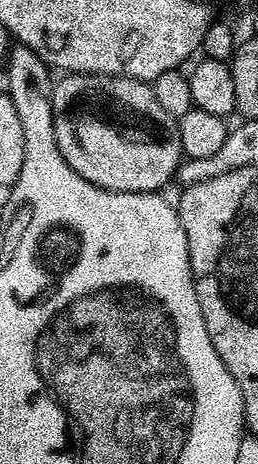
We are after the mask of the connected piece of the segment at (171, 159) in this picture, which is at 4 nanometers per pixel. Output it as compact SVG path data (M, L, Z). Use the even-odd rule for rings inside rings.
M66 74L61 77L63 80L59 84L53 85L54 93L50 101L52 102L52 114L54 115L54 133L58 149L63 158L84 178L88 183L95 184L97 188L106 188L109 192L153 192L162 190L169 180L175 179L178 165L182 163L182 147L180 146L180 134L178 133L178 122L175 117L160 107L160 102L156 102L156 94L153 87L145 80L133 80L127 76L88 76L85 74Z

